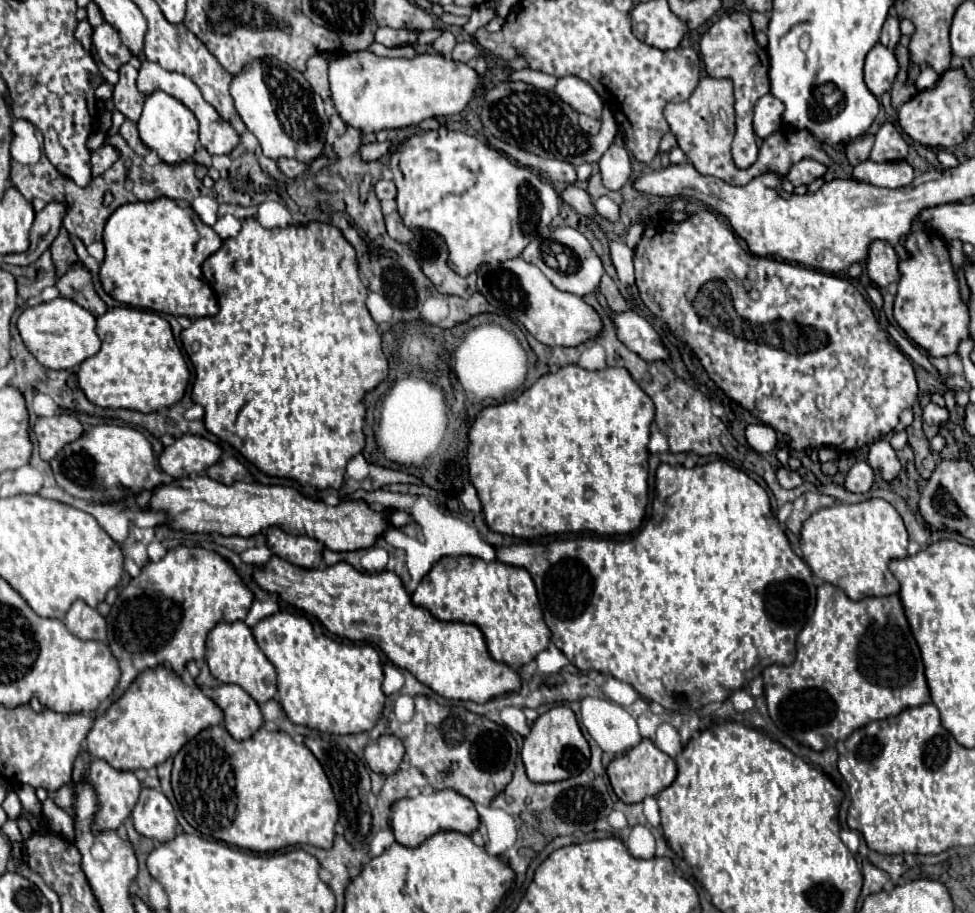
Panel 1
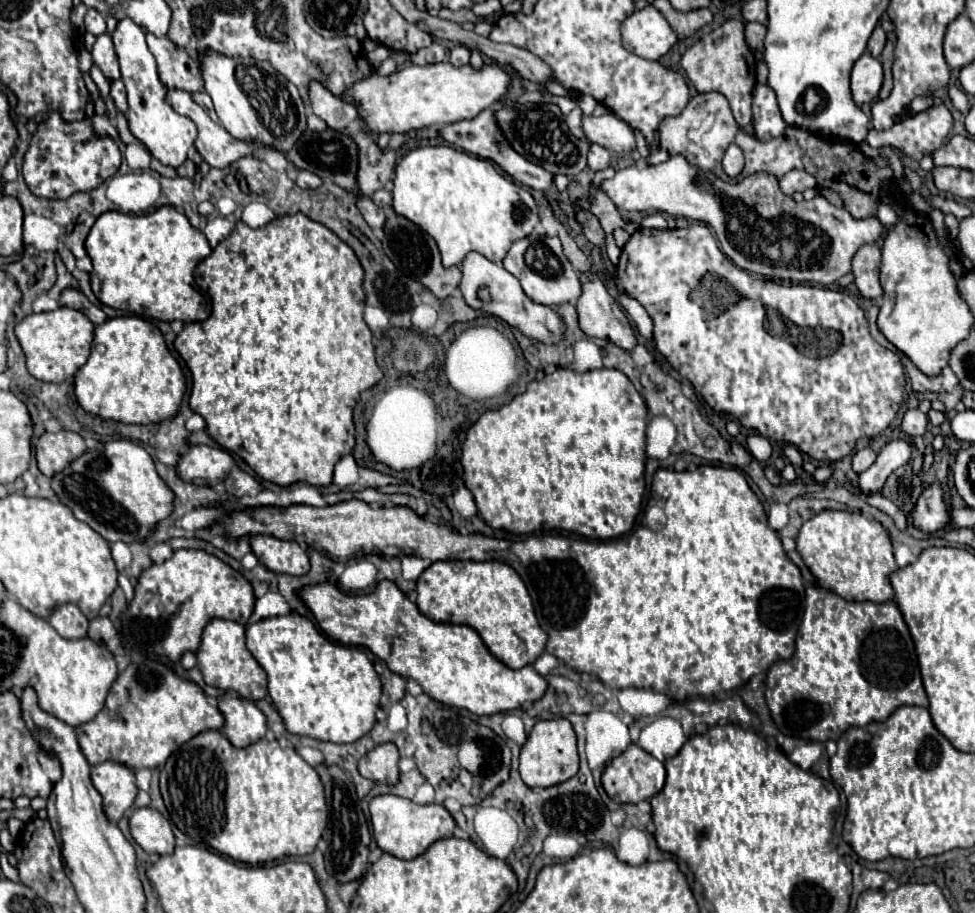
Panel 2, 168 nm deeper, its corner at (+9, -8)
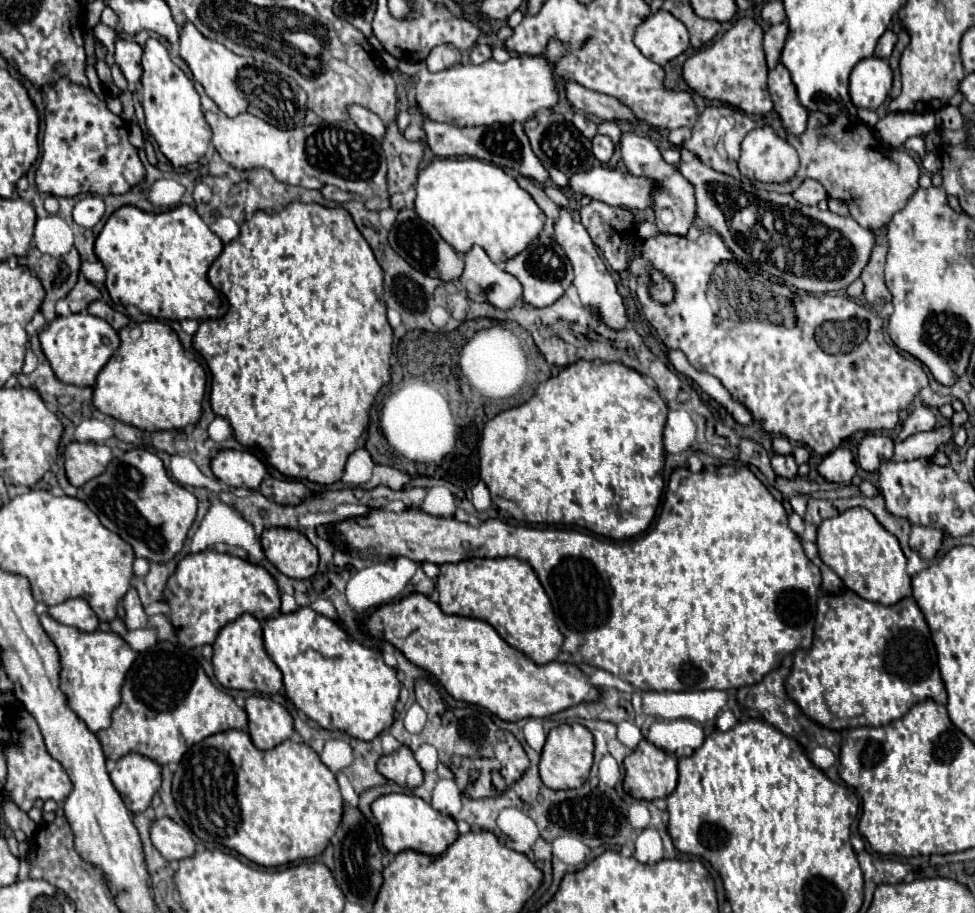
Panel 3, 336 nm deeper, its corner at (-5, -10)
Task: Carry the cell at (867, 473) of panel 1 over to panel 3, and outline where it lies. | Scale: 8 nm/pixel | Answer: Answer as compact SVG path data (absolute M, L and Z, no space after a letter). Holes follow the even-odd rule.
M949 426L931 430L931 432L917 432L911 436L911 440L895 442L895 460L903 456L903 460L915 460L915 458L933 458L937 448L941 444L951 442L953 430Z

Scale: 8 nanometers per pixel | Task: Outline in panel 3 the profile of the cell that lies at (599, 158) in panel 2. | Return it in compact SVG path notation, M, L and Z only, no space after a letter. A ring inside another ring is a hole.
M597 134L593 138L593 154L595 154L595 158L599 162L609 162L609 158L613 154L613 142L611 142L611 138Z

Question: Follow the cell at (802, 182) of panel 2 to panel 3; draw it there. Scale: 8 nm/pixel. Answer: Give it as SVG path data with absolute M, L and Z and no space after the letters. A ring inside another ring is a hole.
M805 180L795 192L793 192L793 198L801 204L807 204L807 206L817 206L821 200L827 198L827 192L825 188L817 182L817 180Z

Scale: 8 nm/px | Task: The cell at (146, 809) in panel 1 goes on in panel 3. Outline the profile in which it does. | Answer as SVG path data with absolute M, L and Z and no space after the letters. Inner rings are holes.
M171 818L155 820L151 828L151 840L153 840L153 846L161 852L161 856L169 862L183 860L195 854L195 842L191 838L191 832L175 824Z

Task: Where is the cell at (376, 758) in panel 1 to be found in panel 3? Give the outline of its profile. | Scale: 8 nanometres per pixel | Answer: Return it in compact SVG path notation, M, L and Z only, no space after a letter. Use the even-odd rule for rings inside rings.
M401 746L393 754L381 756L377 768L385 778L397 782L403 788L413 790L423 784L423 770L407 746Z

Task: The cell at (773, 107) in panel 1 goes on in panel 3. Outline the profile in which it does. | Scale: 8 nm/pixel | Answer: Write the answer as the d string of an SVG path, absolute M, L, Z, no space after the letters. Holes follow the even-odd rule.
M777 64L769 72L769 92L775 104L775 110L779 112L785 128L793 134L799 136L807 128L807 118L809 110L799 104L797 98L797 88L791 82L791 74L783 64Z

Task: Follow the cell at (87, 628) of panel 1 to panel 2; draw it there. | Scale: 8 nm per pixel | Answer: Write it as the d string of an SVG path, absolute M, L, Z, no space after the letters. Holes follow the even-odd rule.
M65 604L57 608L51 614L49 624L59 632L59 636L73 638L73 640L85 638L87 628L89 628L89 620L83 616L83 612L75 604Z

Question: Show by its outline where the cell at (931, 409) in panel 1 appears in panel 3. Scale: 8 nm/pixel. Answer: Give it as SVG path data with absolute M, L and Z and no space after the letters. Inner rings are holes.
M919 406L901 422L901 432L897 434L897 440L905 440L917 432L933 430L935 428L935 414L927 406Z

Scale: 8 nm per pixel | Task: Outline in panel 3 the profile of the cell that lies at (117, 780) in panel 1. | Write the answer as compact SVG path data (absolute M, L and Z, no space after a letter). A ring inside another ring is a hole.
M129 752L117 760L115 770L111 772L111 782L125 806L137 814L151 804L153 794L159 790L161 766L143 754Z

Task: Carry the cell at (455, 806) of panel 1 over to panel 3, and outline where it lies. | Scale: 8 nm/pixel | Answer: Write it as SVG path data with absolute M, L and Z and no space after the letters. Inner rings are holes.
M409 794L379 796L371 804L371 812L373 812L373 816L379 824L383 846L393 854L403 852L403 850L417 850L417 852L423 852L423 854L437 856L449 844L453 844L459 836L455 820L451 820L449 816L443 816L429 802L425 802L417 796L409 796Z

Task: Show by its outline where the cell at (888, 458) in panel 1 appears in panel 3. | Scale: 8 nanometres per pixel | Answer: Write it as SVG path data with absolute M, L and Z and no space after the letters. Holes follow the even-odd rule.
M865 434L857 446L857 462L865 472L877 472L879 456L893 456L893 438L885 434Z

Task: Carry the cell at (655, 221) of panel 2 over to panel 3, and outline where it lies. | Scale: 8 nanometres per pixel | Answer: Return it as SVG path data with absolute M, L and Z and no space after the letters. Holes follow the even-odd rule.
M625 132L621 138L621 154L623 154L623 164L627 166L627 170L633 176L649 178L655 184L651 190L651 200L653 200L651 208L655 212L655 224L657 224L659 232L685 236L697 218L693 184L687 178L683 178L683 174L677 170L677 166L667 164L663 160L657 144L651 138L639 136L635 132Z

